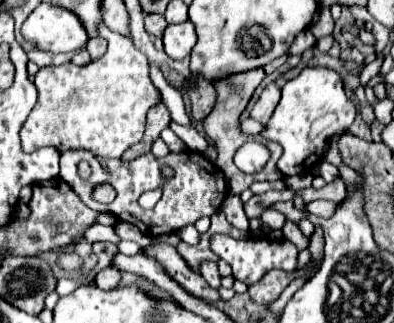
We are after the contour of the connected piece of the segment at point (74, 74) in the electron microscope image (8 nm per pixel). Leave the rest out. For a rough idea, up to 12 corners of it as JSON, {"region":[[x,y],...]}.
{"region":[[104,22],[85,66],[37,72],[19,134],[121,158],[159,102],[147,58]]}

